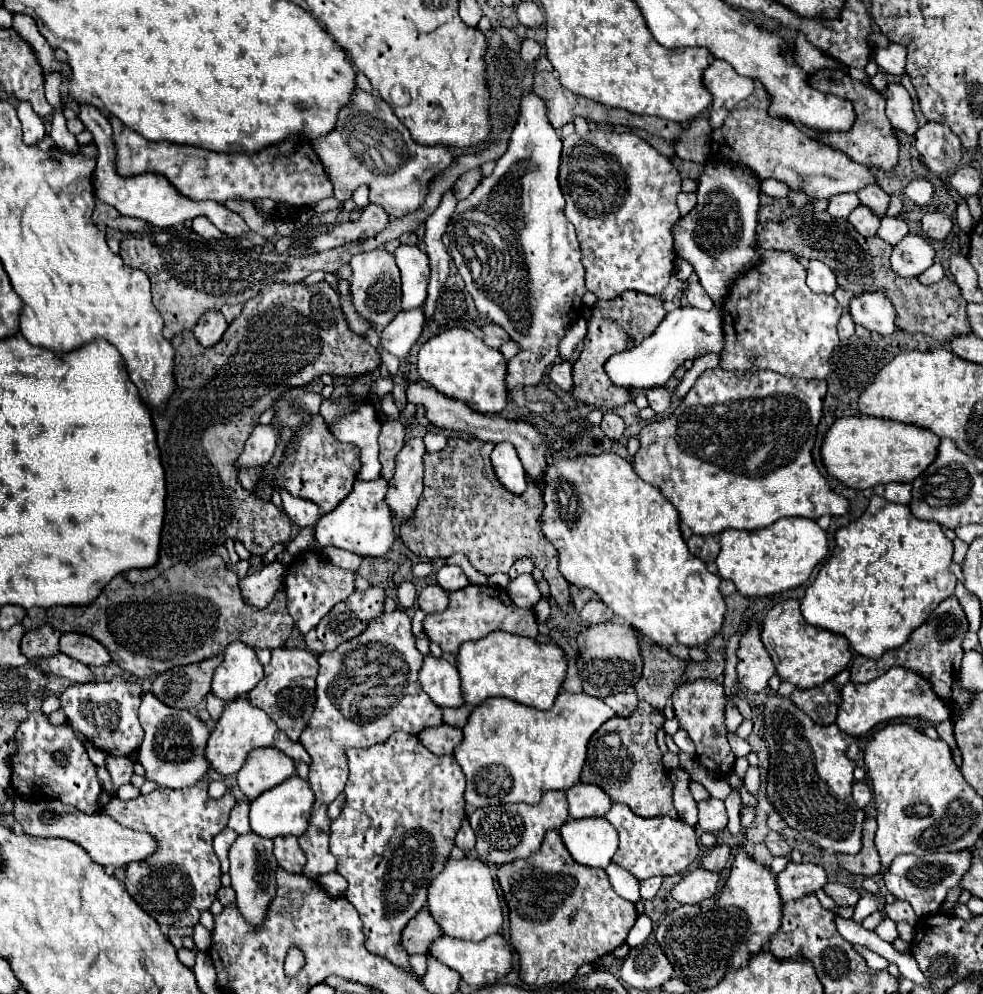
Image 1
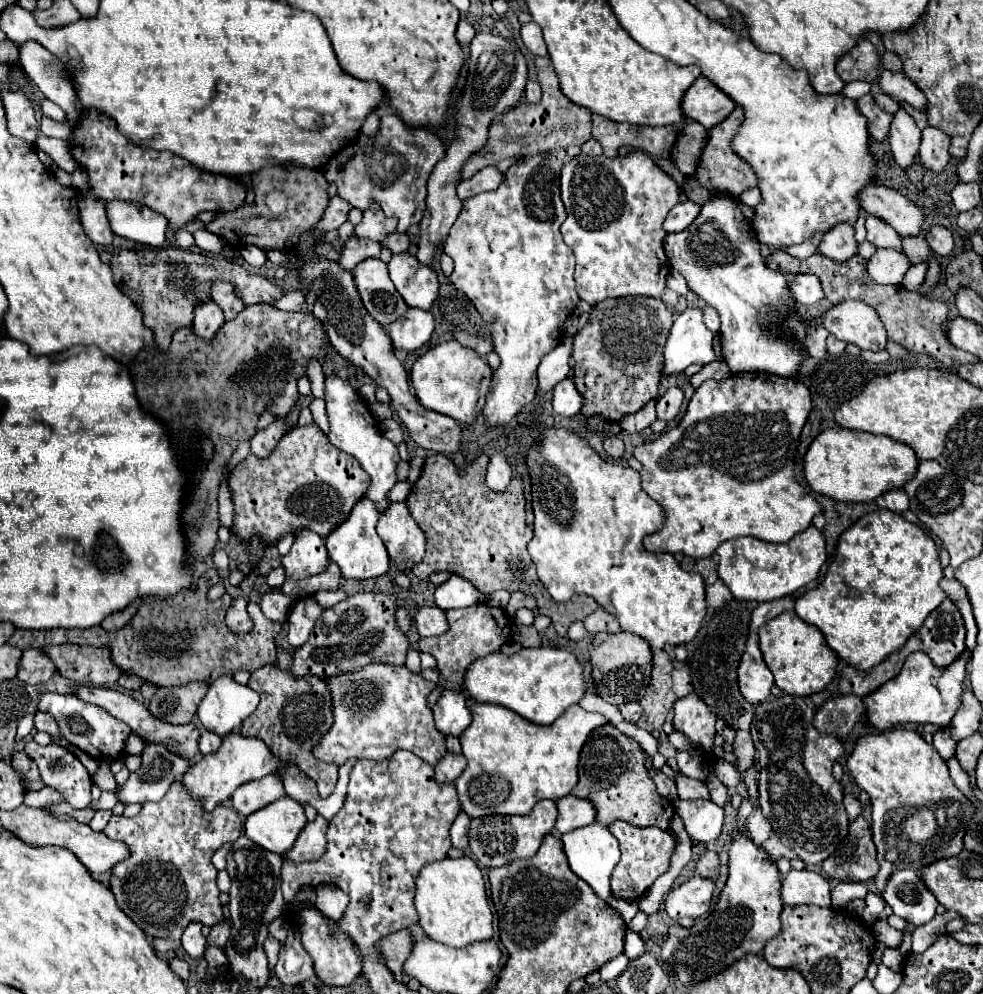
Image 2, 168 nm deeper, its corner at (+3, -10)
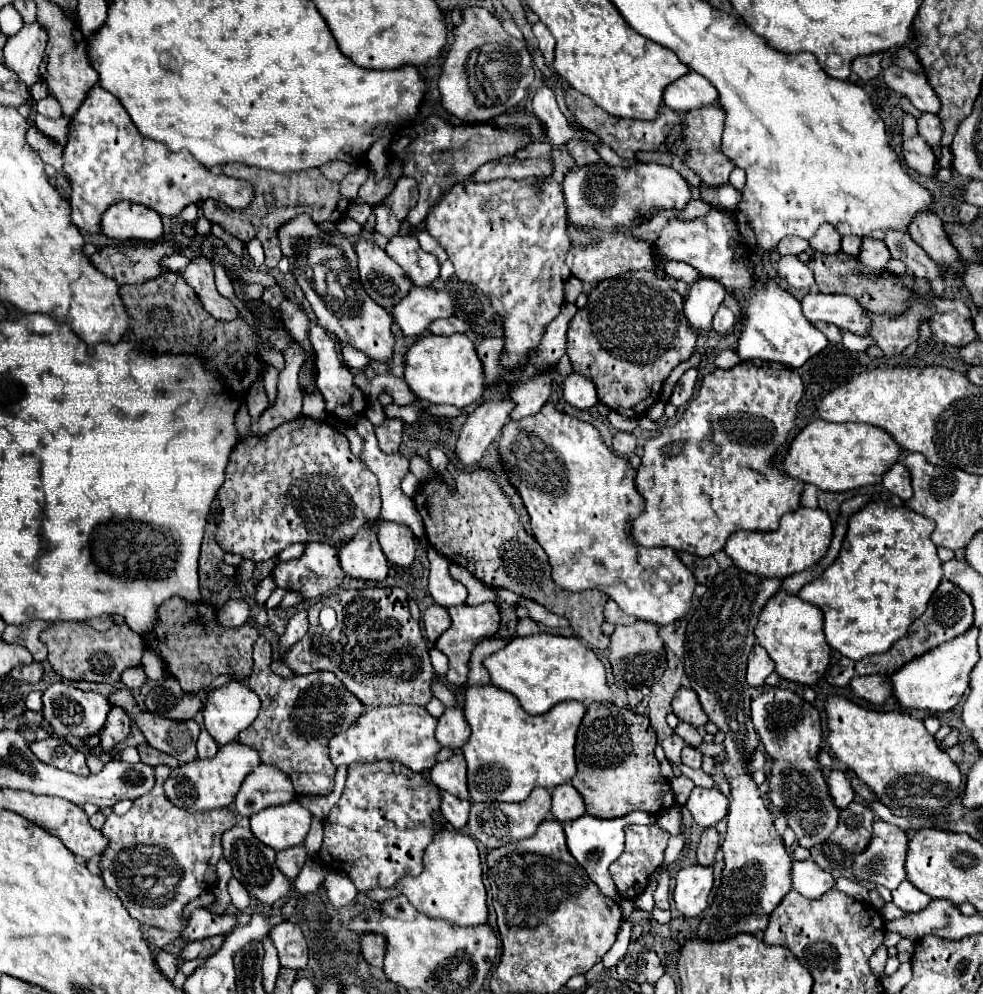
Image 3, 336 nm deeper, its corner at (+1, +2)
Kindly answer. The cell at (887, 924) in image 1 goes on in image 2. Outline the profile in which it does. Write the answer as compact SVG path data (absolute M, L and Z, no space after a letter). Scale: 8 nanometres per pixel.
M886 948L884 950L884 956L882 956L882 962L892 968L894 972L902 972L902 964L904 964L904 958L902 954L898 952L898 948Z

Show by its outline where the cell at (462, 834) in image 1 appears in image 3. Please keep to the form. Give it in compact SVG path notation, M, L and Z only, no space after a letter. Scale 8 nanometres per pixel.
M440 790L440 812L444 814L444 818L448 820L450 826L454 826L456 830L464 828L466 822L468 822L468 810L470 810L470 802L466 800L460 800L444 790Z

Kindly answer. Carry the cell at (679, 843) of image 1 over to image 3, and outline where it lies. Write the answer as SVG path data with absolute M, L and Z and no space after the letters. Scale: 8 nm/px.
M650 824L650 826L626 826L624 832L626 832L626 848L624 848L622 856L610 866L610 876L612 876L620 896L628 898L628 900L634 900L648 886L650 874L662 864L664 850L666 850L670 834L666 830L662 830L658 824Z

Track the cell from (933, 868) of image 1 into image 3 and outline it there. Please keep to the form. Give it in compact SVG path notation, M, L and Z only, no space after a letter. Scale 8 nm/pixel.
M904 880L902 884L900 884L900 888L898 890L894 890L892 892L892 902L900 908L900 910L904 910L904 912L920 912L922 908L926 908L928 904L930 904L930 896L926 896L924 892L920 892L918 888L914 888L908 880Z

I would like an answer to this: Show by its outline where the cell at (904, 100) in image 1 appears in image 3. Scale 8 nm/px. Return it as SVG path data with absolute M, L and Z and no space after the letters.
M914 136L912 140L902 144L902 154L906 160L906 166L916 170L922 176L932 178L936 172L936 154L932 152L932 148L926 144L926 140L922 136Z

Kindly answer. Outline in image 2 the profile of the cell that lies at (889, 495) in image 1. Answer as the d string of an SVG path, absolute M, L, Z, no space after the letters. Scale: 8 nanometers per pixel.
M902 488L890 490L890 492L884 492L882 496L878 496L876 504L880 508L892 510L892 512L904 512L904 510L908 510L908 494Z

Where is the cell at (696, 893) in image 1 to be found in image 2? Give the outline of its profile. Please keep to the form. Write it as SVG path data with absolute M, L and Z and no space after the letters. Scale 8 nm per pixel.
M694 876L666 896L664 900L666 912L672 920L678 920L684 916L700 918L702 914L708 912L712 894L714 894L714 882L702 876Z

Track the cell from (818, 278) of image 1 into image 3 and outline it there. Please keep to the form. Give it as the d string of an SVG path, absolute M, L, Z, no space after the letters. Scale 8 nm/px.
M782 256L776 262L778 276L792 288L812 288L814 276L812 270L798 260L798 256Z

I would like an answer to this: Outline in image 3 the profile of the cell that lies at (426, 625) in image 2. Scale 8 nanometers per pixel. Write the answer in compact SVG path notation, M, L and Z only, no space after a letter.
M432 604L426 612L424 612L424 630L428 636L428 642L436 642L438 636L442 632L446 632L450 628L450 616L446 608L440 608L438 604Z

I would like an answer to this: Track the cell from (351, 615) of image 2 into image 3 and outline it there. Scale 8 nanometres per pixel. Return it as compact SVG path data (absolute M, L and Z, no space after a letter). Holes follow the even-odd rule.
M402 588L340 590L320 598L308 610L308 620L310 628L306 636L294 644L284 658L284 664L298 676L328 670L366 706L426 706L432 700L430 684L436 672L430 664L428 644L422 638L420 626L410 616L408 594ZM324 606L336 610L338 624L334 630L324 630L318 622L318 614Z

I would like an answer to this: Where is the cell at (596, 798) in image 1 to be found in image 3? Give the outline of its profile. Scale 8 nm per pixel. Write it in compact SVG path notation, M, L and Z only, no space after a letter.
M568 782L552 790L552 816L560 822L570 822L584 816L584 800L580 792Z

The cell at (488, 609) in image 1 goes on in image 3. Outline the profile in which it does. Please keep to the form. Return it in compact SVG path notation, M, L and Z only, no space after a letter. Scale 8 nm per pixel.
M486 602L486 604L480 604L480 606L452 606L448 608L450 612L450 618L452 618L452 626L438 638L436 642L436 648L440 652L444 652L450 660L450 670L446 674L446 680L450 684L456 684L456 686L462 686L466 682L466 676L468 676L468 660L470 660L470 654L474 650L474 646L484 640L484 638L490 638L496 634L498 626L500 626L500 610L494 602Z

